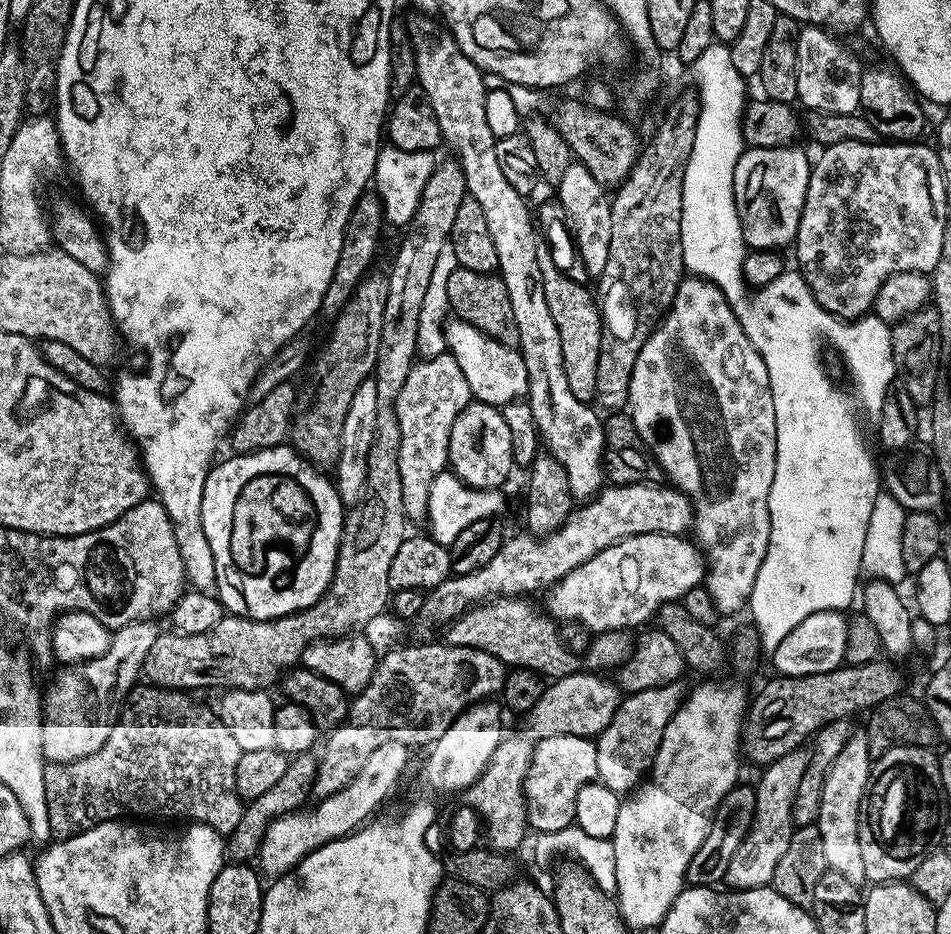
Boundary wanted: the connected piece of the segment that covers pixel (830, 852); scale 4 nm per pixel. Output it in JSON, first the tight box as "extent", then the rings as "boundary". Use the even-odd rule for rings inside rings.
{"extent":[815,734,873,885],"boundary":[[[853,734],[832,760],[830,770],[822,786],[820,809],[815,826],[822,834],[822,850],[826,850],[826,862],[831,871],[845,875],[850,882],[863,885],[862,846],[858,838],[860,829],[860,803],[868,789],[868,776],[872,773],[873,760],[867,754],[867,738],[864,734]]]}

